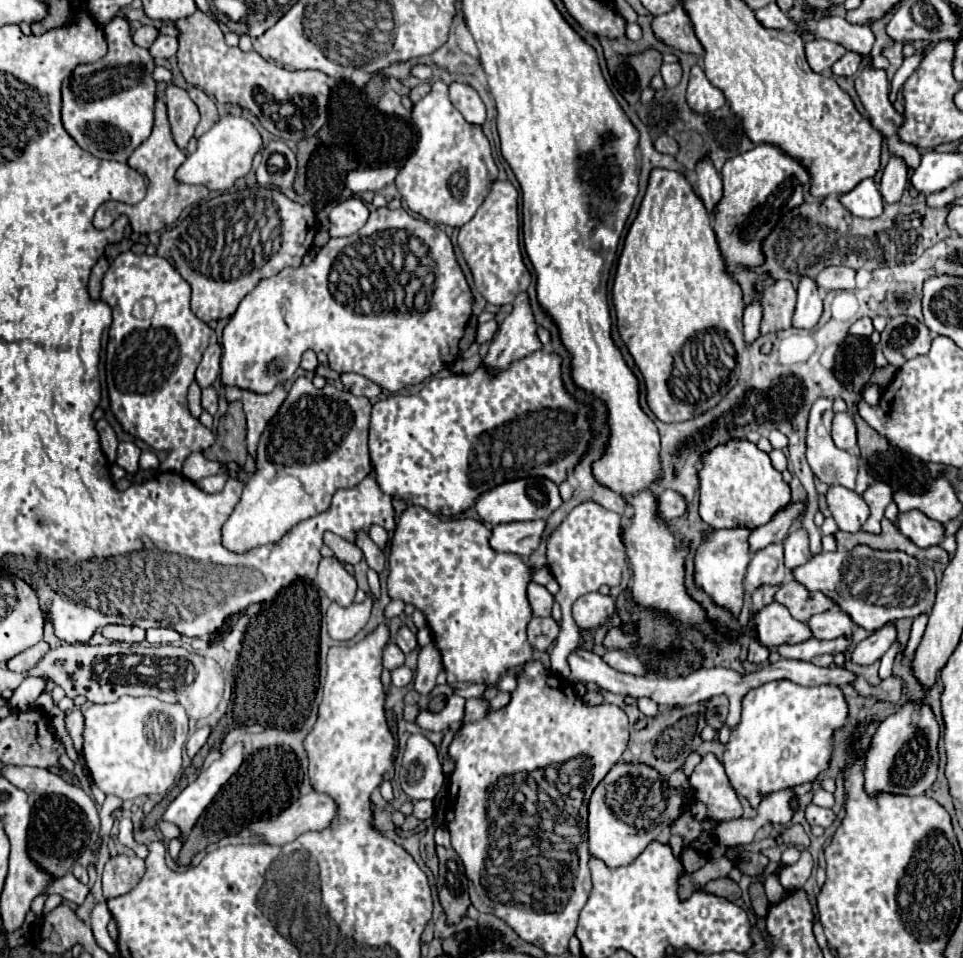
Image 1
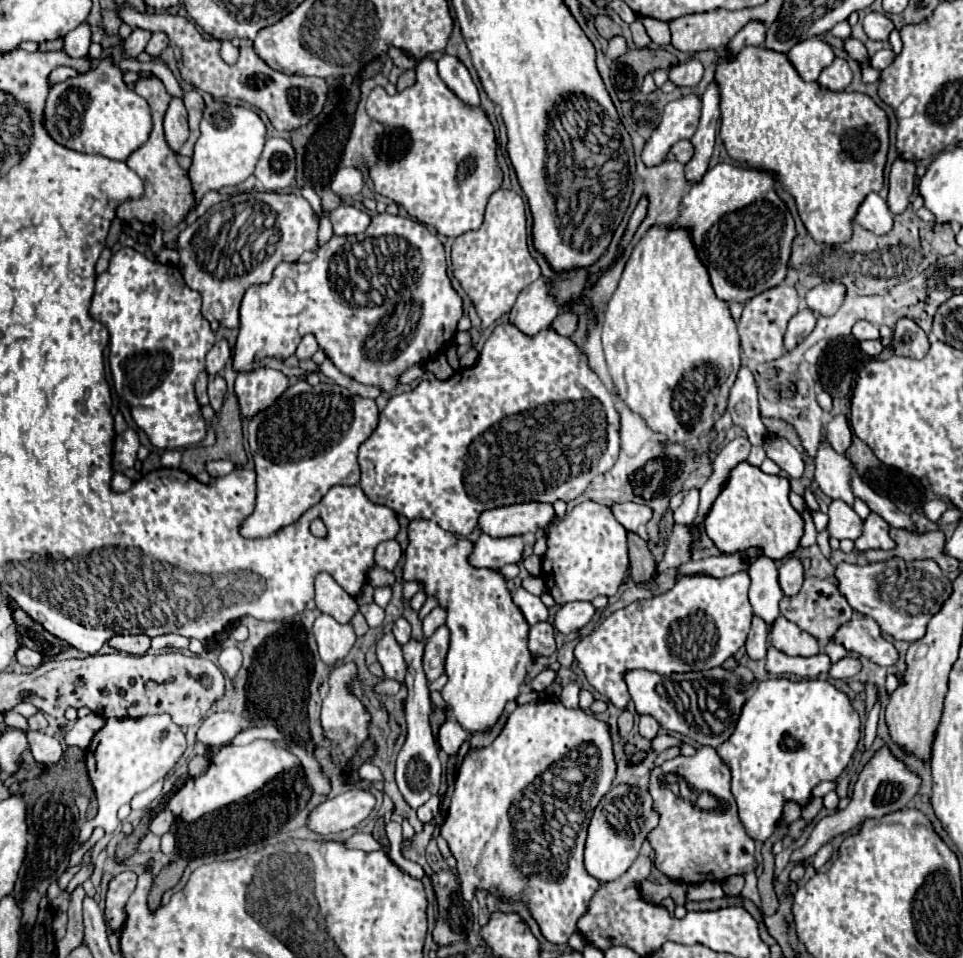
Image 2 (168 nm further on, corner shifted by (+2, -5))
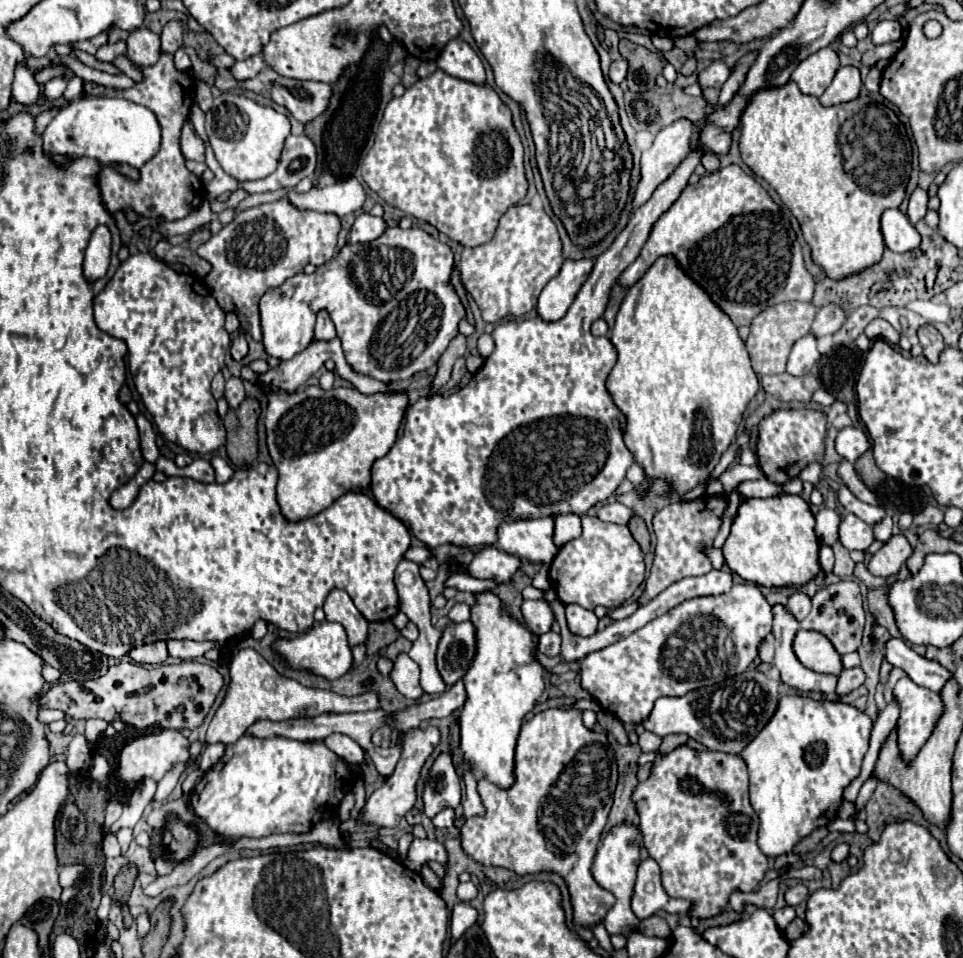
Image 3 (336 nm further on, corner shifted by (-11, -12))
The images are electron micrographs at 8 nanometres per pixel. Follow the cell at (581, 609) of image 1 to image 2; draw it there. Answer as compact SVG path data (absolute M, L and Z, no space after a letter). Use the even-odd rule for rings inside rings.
M573 601L561 605L555 615L555 629L561 633L571 633L583 629L595 615L595 607L589 601Z

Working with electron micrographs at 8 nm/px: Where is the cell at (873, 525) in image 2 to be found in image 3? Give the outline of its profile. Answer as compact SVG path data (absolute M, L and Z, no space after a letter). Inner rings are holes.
M898 534L898 536L892 536L874 556L872 560L868 562L868 570L874 574L874 576L880 576L880 578L888 578L888 576L894 576L900 572L900 568L906 564L906 560L910 558L912 554L912 546L908 544L908 540Z

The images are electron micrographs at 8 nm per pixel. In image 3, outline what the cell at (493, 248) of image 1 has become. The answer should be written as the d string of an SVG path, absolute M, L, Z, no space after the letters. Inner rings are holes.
M516 204L500 218L490 242L462 250L460 276L464 288L480 306L484 320L496 324L504 316L528 314L536 306L544 284L560 272L562 262L562 242L552 218L544 208Z

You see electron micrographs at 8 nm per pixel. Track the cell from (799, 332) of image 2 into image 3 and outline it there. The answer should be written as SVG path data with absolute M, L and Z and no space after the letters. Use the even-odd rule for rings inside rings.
M808 334L792 346L792 352L790 352L788 364L786 364L786 372L792 376L806 376L818 362L818 358L820 358L820 354L816 350L816 338L812 334Z

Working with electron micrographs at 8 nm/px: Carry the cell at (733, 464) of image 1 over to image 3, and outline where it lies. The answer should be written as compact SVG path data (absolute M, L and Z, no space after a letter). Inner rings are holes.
M792 494L742 502L722 552L734 574L766 588L806 586L820 572L820 542L814 532L814 516L802 498Z

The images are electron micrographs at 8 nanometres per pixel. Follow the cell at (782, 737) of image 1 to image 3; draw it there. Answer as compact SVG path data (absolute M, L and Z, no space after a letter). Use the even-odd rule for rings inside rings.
M808 696L780 698L772 720L740 754L748 764L750 802L760 818L758 846L766 856L776 858L780 854L788 854L804 836L820 826L828 826L838 816L844 788L860 774L862 758L868 752L870 732L872 720L854 706L832 700L812 700Z

